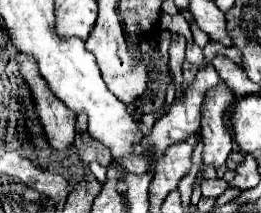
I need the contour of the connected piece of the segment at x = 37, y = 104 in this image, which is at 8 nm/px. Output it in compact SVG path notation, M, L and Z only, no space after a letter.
M18 52L16 62L20 66L24 82L32 92L36 116L44 128L48 144L58 152L66 150L74 142L74 124L76 124L74 112L70 112L68 106L50 92L46 80L38 72L36 60L30 54Z

